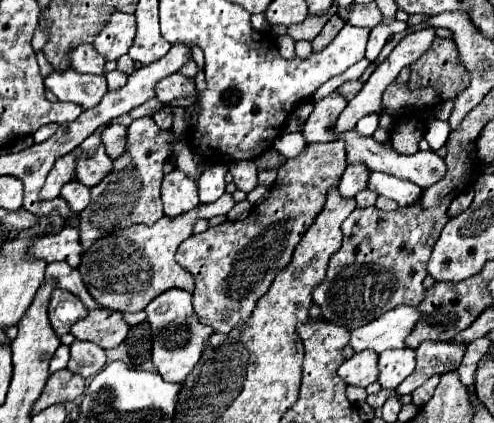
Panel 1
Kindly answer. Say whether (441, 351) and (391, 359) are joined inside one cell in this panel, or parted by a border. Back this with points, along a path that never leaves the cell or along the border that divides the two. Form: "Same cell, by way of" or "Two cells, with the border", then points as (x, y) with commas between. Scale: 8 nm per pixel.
Two cells, with the border (394, 392), (394, 390), (414, 371), (414, 368), (416, 367), (415, 350)

